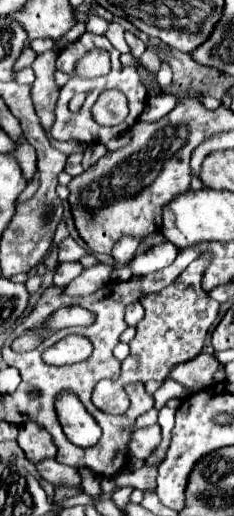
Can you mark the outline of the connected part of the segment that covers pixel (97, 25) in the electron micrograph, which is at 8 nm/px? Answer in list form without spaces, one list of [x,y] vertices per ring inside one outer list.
[[[89,16],[89,20],[87,20],[87,30],[89,30],[89,32],[105,36],[107,28],[109,28],[109,22],[107,22],[107,20],[103,20],[103,18],[99,18],[99,16]]]

